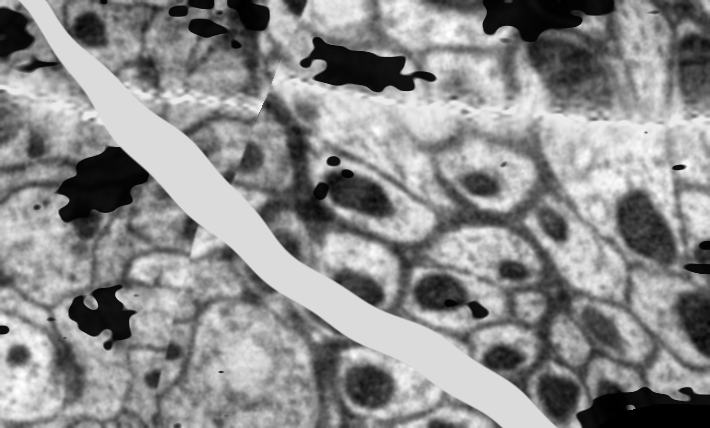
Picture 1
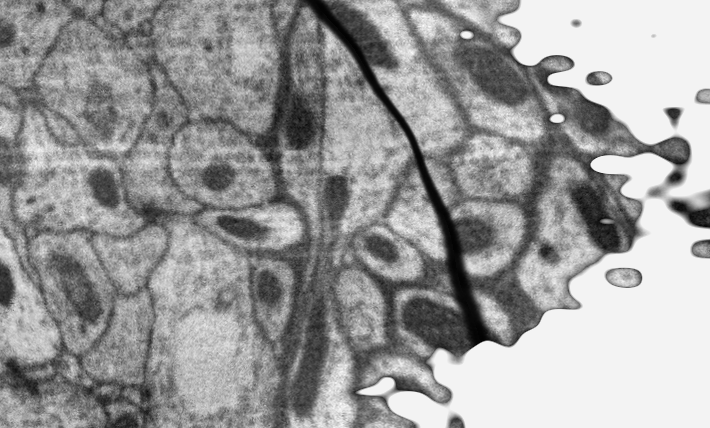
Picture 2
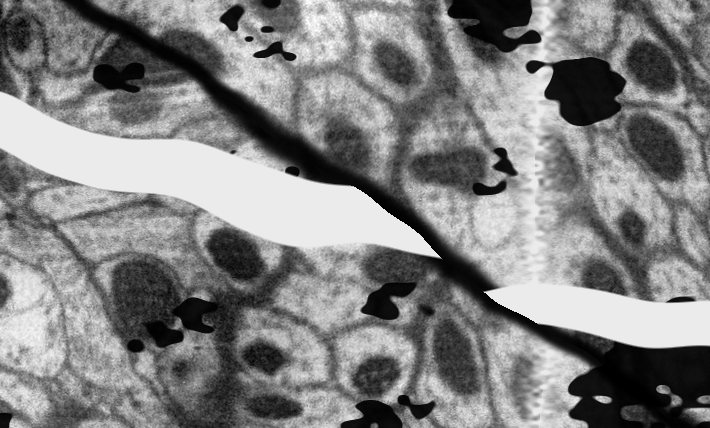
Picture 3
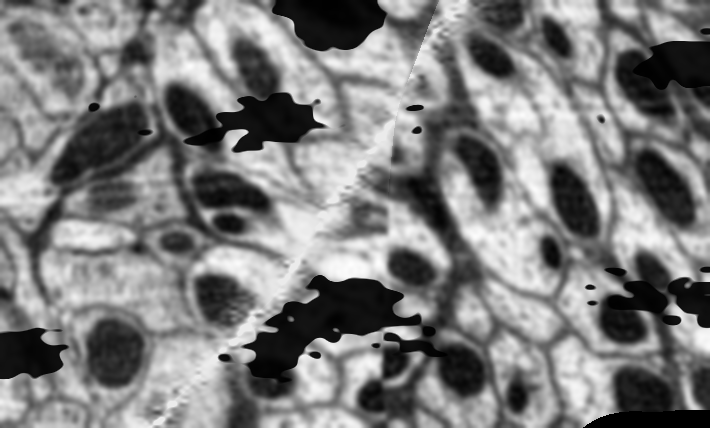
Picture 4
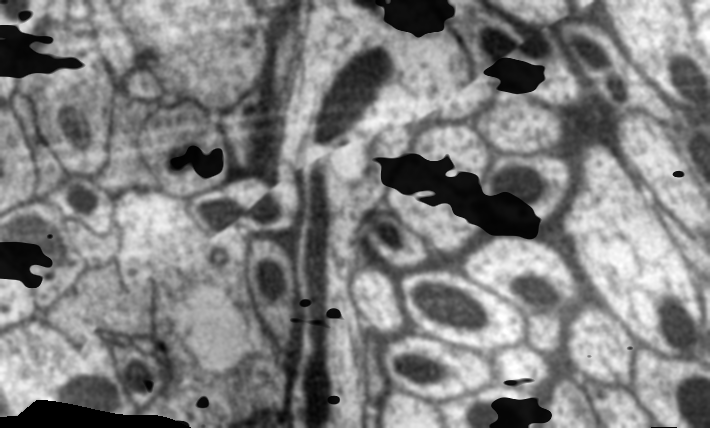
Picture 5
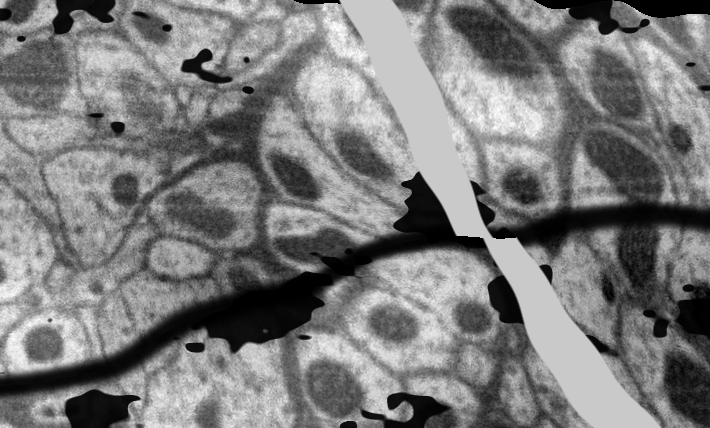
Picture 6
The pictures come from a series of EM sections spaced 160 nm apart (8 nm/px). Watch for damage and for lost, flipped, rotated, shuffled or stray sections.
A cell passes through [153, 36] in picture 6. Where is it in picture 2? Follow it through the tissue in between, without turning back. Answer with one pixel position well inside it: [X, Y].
[134, 1]

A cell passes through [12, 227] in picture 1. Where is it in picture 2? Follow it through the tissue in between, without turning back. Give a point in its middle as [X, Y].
[71, 188]

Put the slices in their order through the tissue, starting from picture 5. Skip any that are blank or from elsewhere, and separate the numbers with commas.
5, 2, 1, 6, 4, 3

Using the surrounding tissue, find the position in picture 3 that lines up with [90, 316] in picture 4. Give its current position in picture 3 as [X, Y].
[128, 270]

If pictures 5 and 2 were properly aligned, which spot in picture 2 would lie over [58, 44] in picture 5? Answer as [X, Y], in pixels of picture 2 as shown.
[100, 54]

